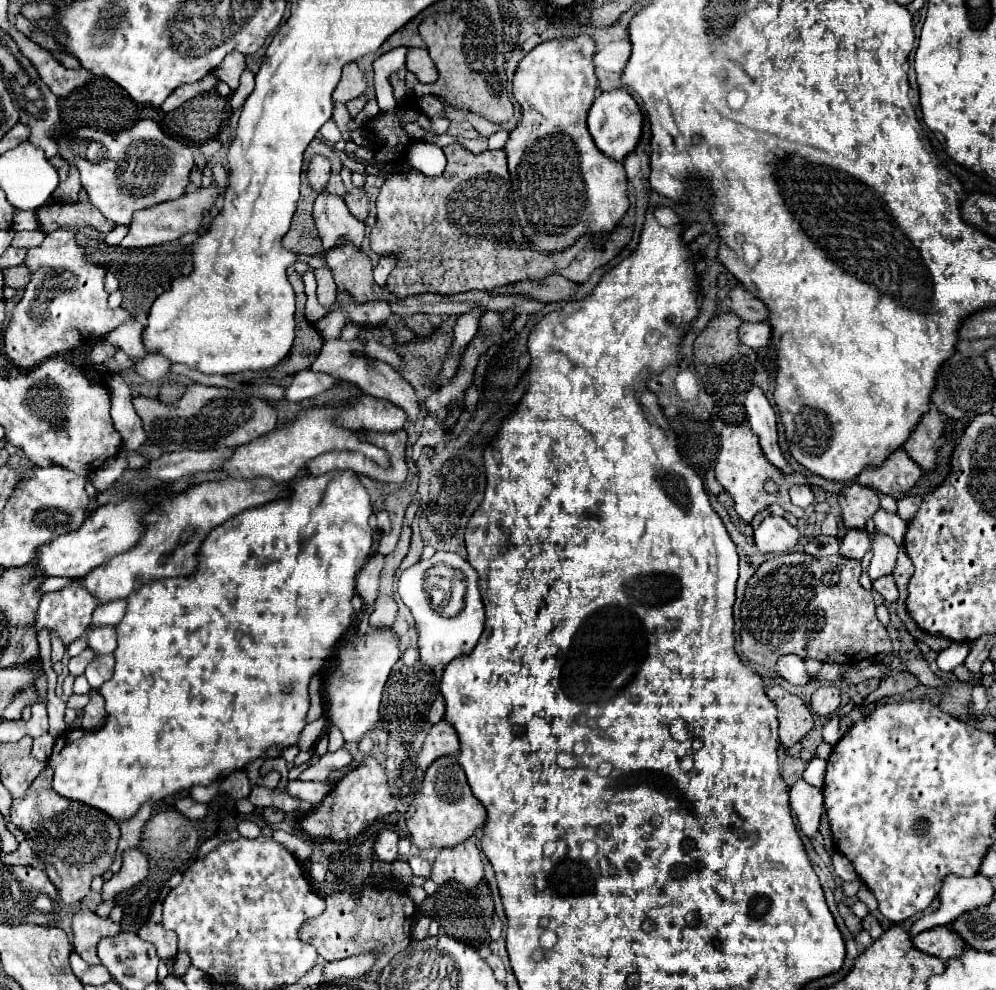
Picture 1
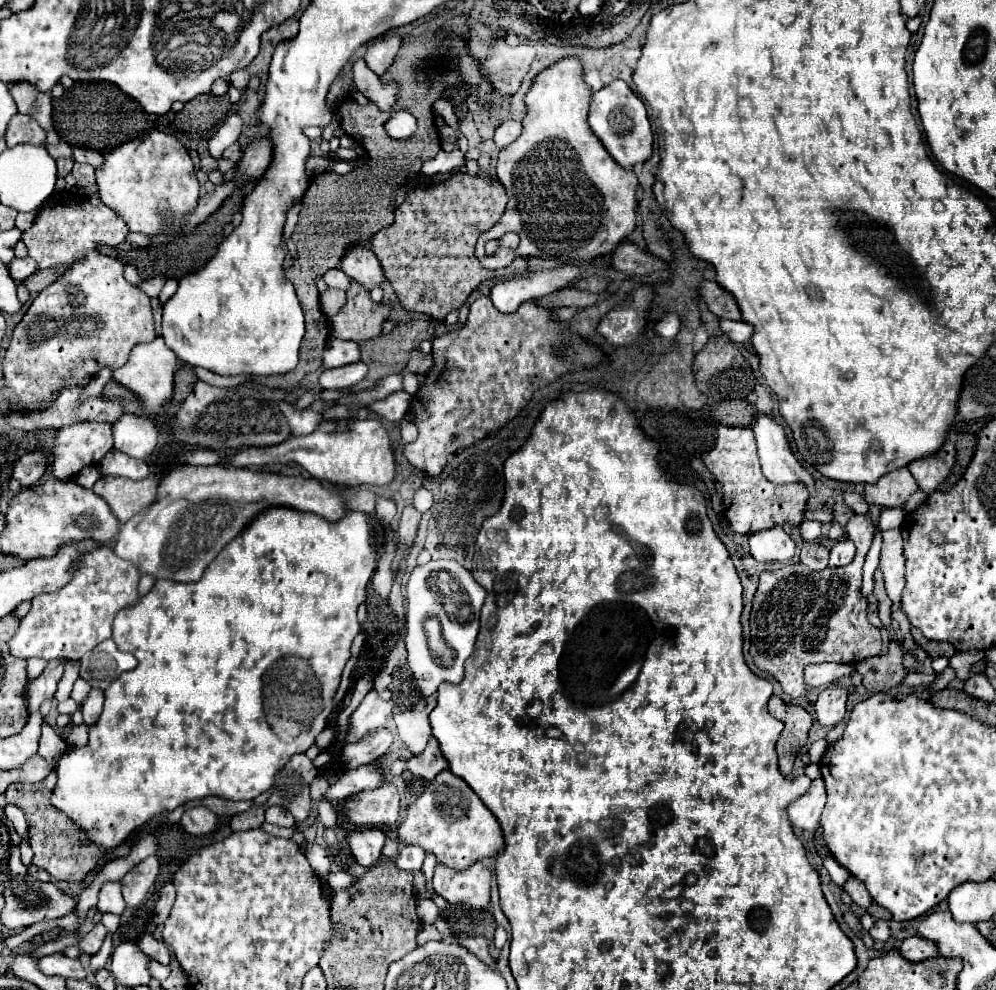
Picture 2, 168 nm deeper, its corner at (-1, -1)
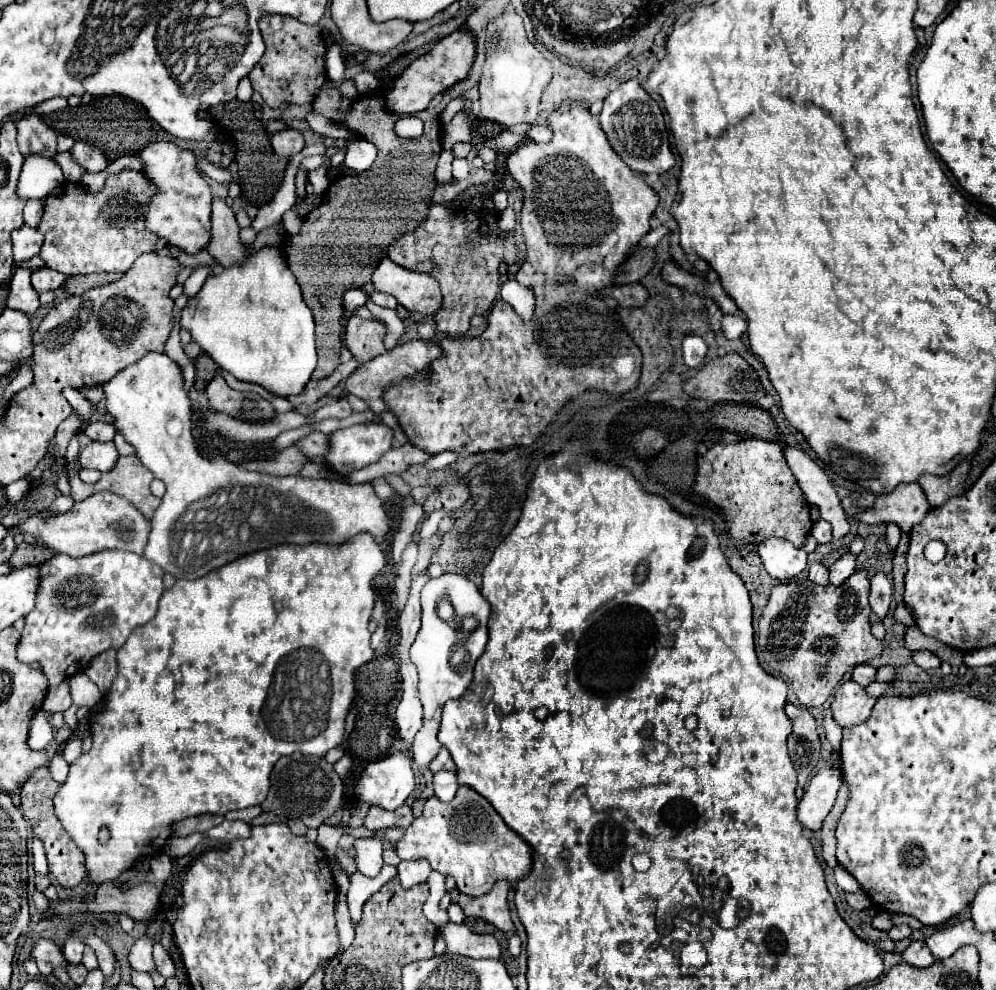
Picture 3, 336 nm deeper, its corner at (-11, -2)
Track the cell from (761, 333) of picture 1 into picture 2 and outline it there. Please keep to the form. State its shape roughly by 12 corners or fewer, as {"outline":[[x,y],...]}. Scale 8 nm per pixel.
{"outline":[[721,320],[721,332],[731,342],[745,344],[753,326],[739,320]]}

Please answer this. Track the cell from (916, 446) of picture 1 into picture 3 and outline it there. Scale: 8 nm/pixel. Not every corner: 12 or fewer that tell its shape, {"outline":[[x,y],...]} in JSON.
{"outline":[[971,463],[945,477],[921,475],[919,485],[931,507],[965,493]]}

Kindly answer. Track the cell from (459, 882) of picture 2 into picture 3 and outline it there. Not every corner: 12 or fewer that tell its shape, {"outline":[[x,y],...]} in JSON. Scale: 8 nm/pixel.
{"outline":[[497,881],[483,897],[459,895],[467,917],[515,933],[507,895],[509,883]]}

